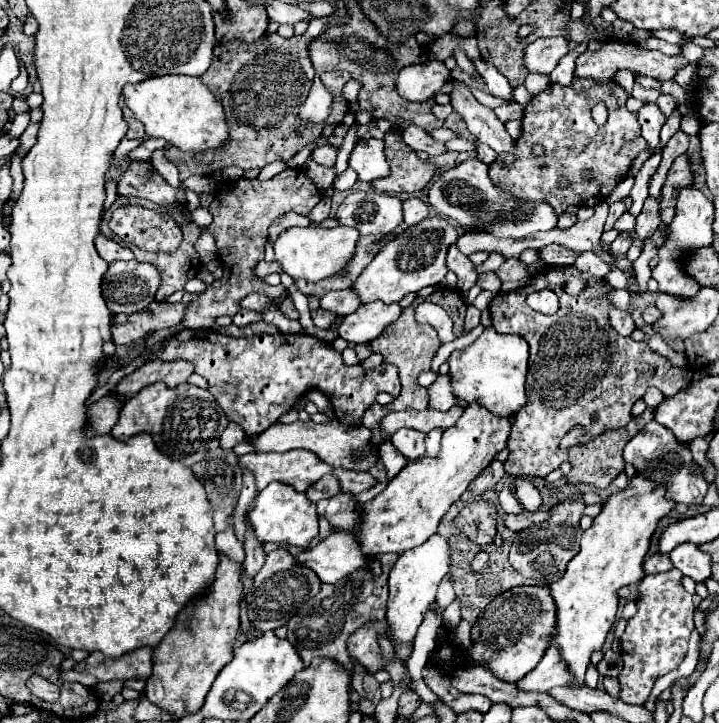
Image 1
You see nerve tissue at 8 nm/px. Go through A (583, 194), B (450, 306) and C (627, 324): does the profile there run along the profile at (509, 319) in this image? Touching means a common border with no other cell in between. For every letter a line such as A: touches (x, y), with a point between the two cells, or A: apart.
A: apart
B: apart
C: touches (618, 332)

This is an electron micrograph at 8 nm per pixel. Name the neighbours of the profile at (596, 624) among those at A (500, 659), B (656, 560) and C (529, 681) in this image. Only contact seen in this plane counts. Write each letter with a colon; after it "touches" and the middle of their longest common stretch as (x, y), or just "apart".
A: touches (555, 615)
B: touches (643, 568)
C: touches (563, 663)

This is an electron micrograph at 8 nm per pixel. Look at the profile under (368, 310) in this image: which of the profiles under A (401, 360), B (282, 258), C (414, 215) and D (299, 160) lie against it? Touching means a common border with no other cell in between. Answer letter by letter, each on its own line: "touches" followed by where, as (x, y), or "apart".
A: touches (386, 326)
B: apart
C: apart
D: apart

